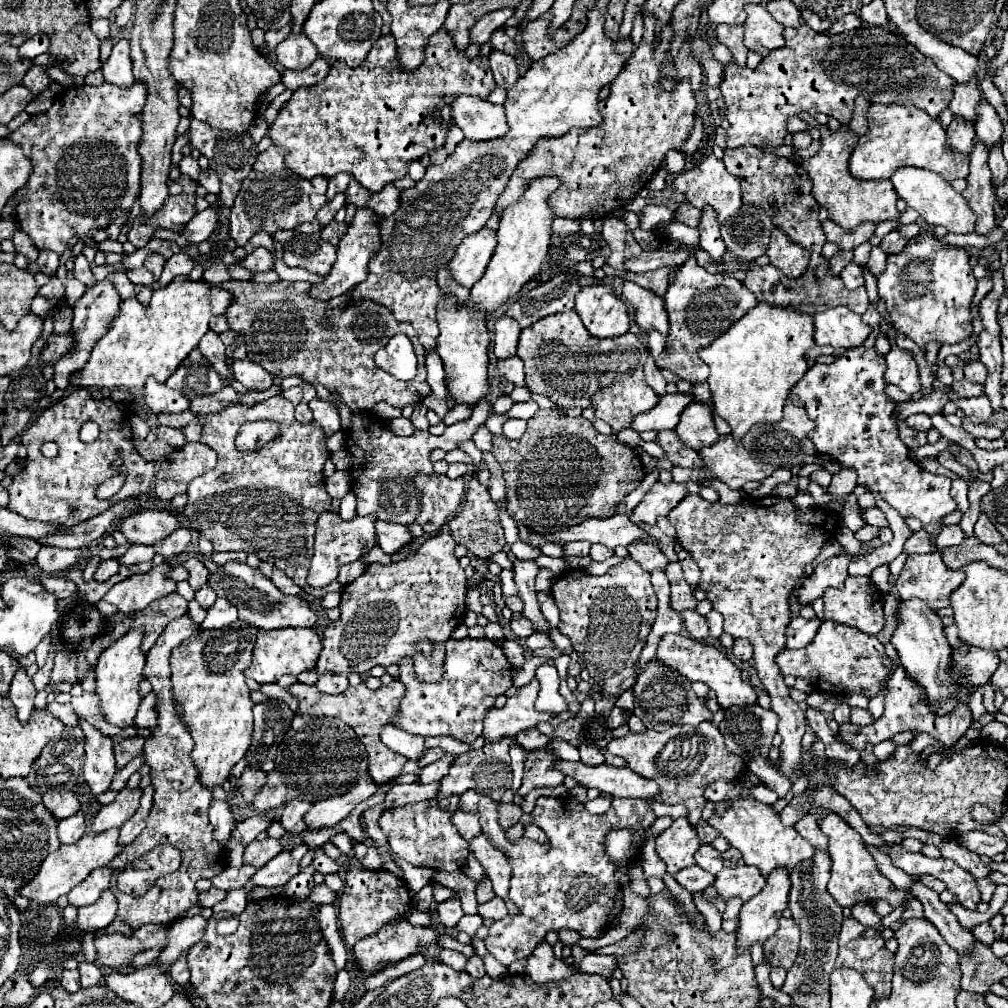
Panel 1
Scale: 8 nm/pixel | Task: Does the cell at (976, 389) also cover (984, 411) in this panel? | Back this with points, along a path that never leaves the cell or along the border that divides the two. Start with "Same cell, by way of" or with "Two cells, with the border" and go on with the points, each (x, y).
Two cells, with the border (951, 387), (960, 396), (965, 396), (968, 398), (971, 398), (972, 396), (981, 396), (983, 393)

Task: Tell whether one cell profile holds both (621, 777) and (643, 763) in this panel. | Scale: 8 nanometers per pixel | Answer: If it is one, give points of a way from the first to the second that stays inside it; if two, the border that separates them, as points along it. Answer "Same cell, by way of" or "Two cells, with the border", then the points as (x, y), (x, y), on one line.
Two cells, with the border (628, 767), (636, 772), (636, 774), (645, 776), (650, 780), (655, 780), (659, 784), (660, 793), (656, 794), (655, 799)

